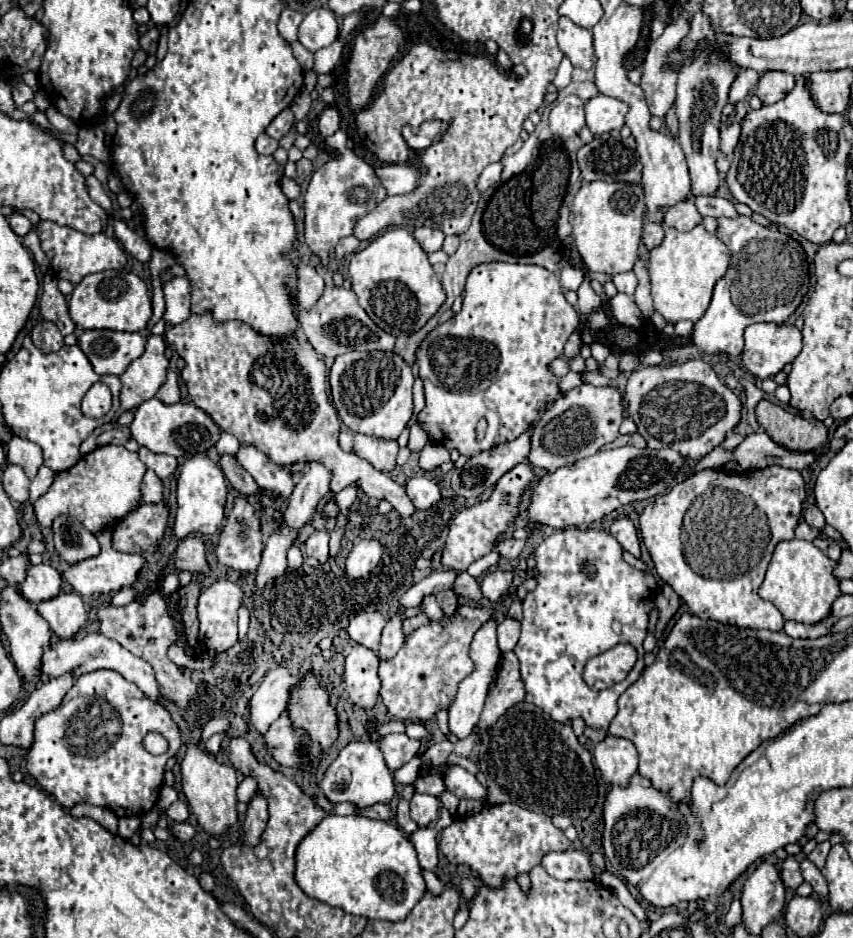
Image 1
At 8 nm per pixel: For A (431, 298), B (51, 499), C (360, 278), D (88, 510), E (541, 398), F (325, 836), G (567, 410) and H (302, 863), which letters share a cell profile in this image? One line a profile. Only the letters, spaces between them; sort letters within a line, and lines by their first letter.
A C
B D
E
F H
G

